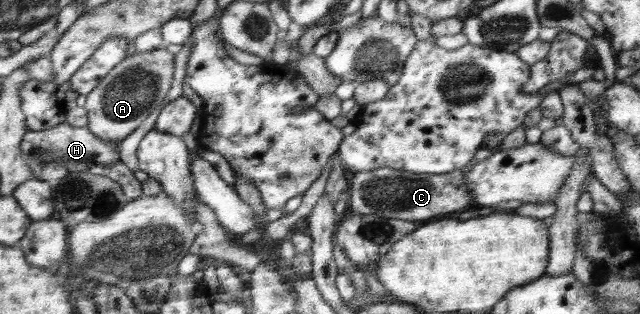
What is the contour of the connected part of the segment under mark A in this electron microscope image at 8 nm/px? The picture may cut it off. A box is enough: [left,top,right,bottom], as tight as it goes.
[88,48,175,144]

